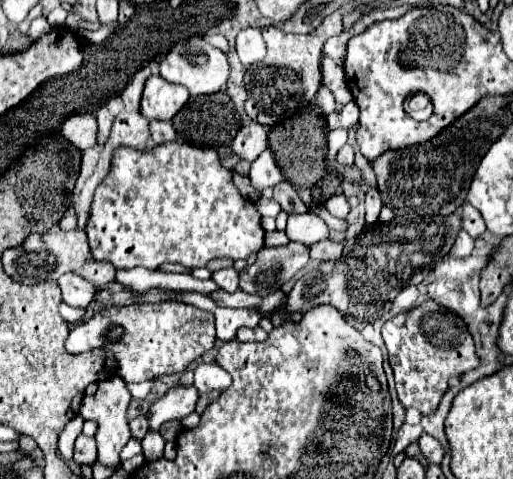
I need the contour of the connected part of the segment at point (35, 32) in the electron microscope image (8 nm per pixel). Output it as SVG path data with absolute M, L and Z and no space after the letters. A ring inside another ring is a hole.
M36 17L34 21L32 21L32 25L30 25L30 31L28 31L28 35L36 41L36 39L40 39L42 35L46 35L50 29L54 29L54 25L50 25L48 21L46 21L46 17Z

